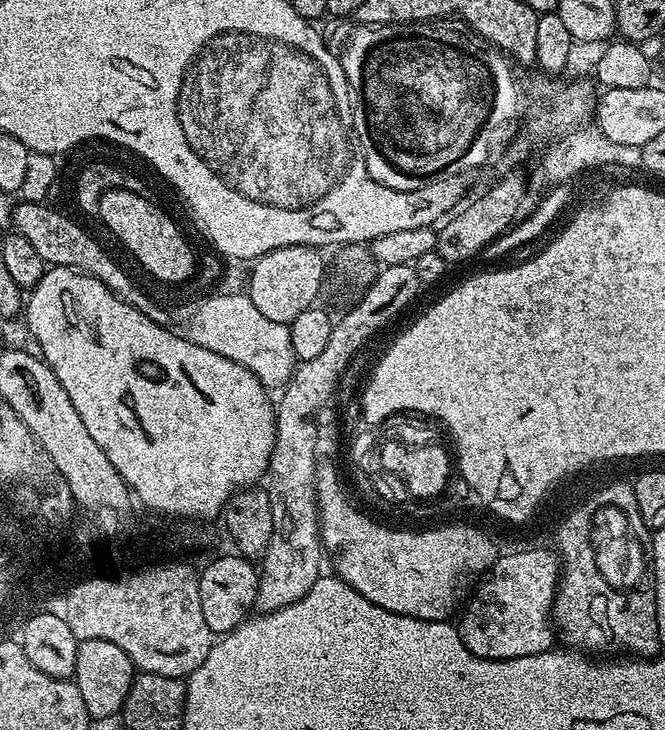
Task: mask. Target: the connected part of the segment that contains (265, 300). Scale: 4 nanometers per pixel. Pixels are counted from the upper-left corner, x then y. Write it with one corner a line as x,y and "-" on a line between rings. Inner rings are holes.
295,244
256,257
247,273
246,295
265,318
289,325
302,310
313,307
321,299
326,256
320,252
323,251
319,247
310,244

